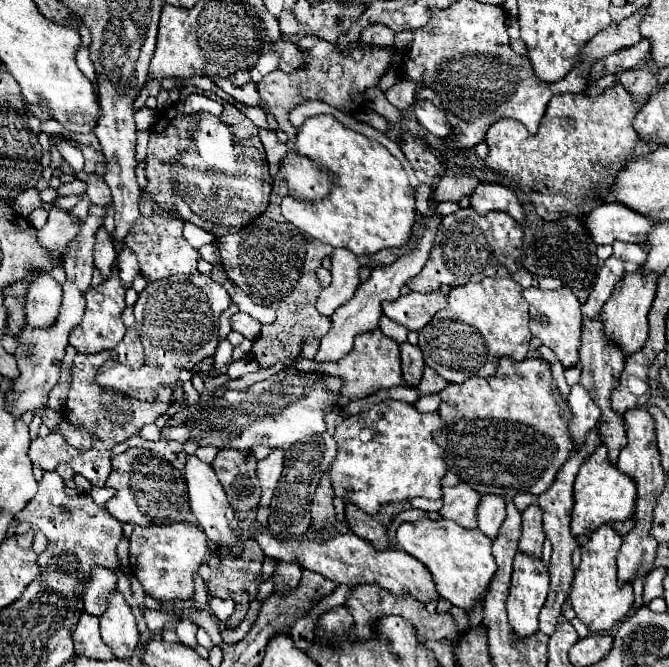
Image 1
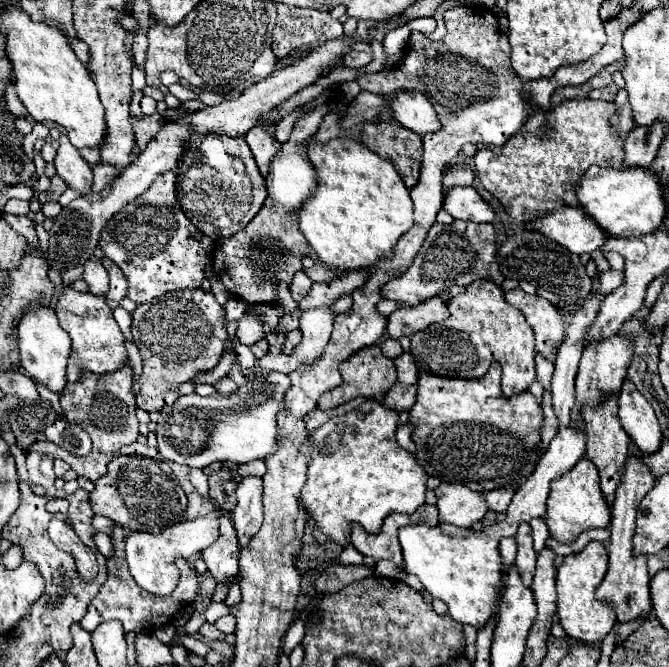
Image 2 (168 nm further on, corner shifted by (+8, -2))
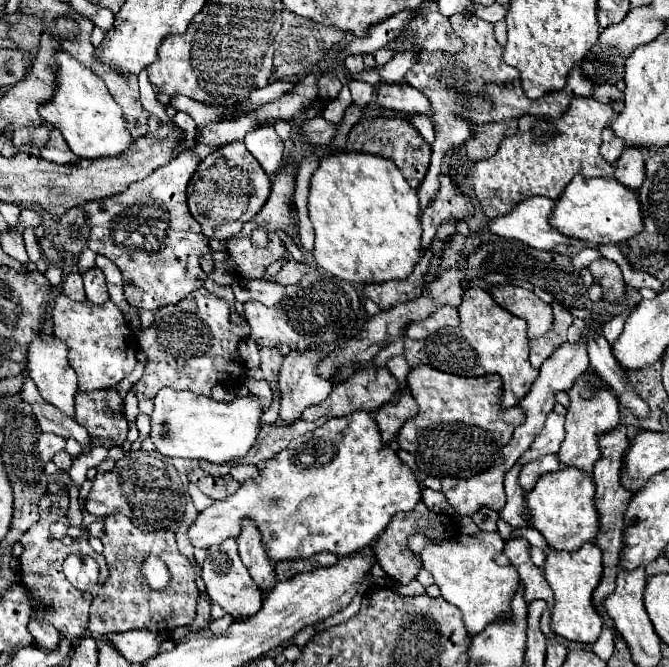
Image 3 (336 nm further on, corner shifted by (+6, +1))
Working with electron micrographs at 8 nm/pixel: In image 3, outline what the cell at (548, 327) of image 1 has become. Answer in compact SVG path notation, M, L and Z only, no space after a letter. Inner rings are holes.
M500 285L492 289L494 301L508 309L512 315L524 319L528 323L528 339L538 339L550 331L554 325L552 307L538 299L532 291L512 285Z

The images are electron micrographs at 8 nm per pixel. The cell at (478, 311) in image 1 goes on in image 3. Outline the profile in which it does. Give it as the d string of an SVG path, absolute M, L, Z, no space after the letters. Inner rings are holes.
M472 285L464 291L458 313L460 313L458 327L446 327L426 339L424 345L426 345L426 355L430 365L444 373L454 373L464 377L498 373L504 379L502 405L506 407L518 405L538 377L538 369L534 369L528 361L526 321L502 309L496 301L492 301L492 295L478 285Z

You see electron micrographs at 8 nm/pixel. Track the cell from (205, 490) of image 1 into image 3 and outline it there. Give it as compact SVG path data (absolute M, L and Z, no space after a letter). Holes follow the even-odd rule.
M226 539L224 543L220 543L216 547L216 551L212 555L206 555L206 561L202 565L202 579L206 583L208 597L214 603L222 605L224 611L228 611L228 615L232 615L232 617L252 617L262 607L262 593L260 593L258 585L254 585L254 579L250 577L248 569L244 567L244 563L238 555L236 539Z

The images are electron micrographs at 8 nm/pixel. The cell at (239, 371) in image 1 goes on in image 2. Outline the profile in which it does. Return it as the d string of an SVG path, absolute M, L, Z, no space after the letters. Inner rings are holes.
M320 306L316 310L304 312L300 318L302 342L298 346L294 346L294 352L288 356L266 354L264 358L256 360L256 364L260 368L278 370L282 374L294 372L296 368L300 368L300 364L314 364L322 356L324 346L328 344L328 336L332 332L332 322L334 322L334 316L328 306Z

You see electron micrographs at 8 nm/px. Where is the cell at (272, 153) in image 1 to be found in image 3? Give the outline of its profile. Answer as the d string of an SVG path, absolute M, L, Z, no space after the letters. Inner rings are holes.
M262 125L250 131L244 143L246 143L246 149L258 159L258 163L268 175L272 175L280 167L282 155L284 155L284 141L276 135L272 125Z

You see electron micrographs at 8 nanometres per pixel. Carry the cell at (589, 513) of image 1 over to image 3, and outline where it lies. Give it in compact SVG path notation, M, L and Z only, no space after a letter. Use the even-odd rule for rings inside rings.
M562 467L556 473L546 473L538 479L536 489L526 493L528 513L532 519L532 527L536 527L548 545L558 551L576 551L584 543L592 541L598 535L600 515L594 505L596 483L594 477L582 469Z

